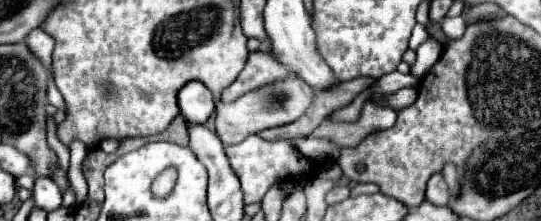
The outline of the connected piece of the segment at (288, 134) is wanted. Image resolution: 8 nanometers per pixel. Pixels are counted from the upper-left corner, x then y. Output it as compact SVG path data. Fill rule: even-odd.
M357 78L353 82L341 82L339 88L333 88L329 92L317 92L315 102L299 120L279 128L263 130L259 132L259 136L263 140L293 140L299 136L309 136L331 112L351 104L357 94L371 88L373 84L375 84L373 78Z

